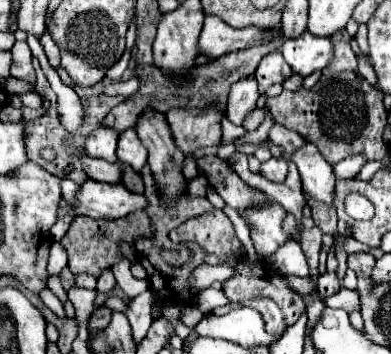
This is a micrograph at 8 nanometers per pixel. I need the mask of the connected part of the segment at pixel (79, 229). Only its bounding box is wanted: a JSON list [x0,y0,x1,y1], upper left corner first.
[61,210,151,278]

